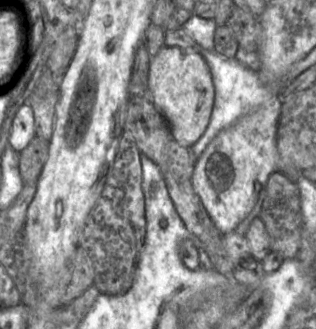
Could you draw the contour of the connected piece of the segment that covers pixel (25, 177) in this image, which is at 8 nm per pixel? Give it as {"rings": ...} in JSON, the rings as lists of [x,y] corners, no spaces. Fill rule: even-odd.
{"rings":[[[34,137],[19,155],[19,172],[24,185],[35,185],[47,162],[49,141]]]}

